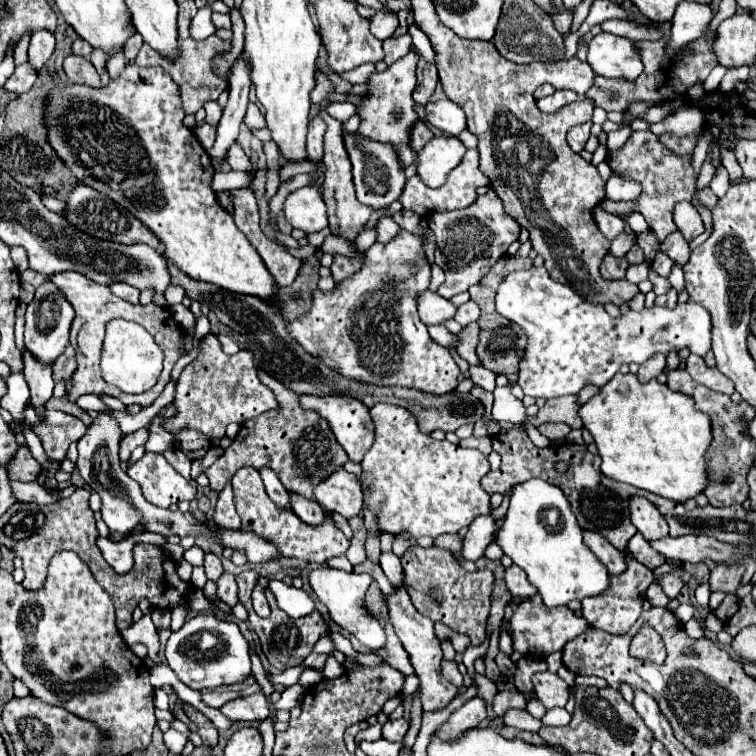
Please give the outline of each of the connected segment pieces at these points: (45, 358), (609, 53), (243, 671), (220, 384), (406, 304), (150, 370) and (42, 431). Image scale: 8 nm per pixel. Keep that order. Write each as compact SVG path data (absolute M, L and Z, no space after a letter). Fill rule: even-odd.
M51 280L39 286L25 314L25 346L33 354L33 358L45 362L45 366L53 366L53 362L61 356L61 352L69 344L69 326L73 318L75 318L75 310L65 300L65 296L53 286Z
M601 32L593 36L589 44L587 62L599 76L605 78L623 78L623 80L637 80L643 62L637 46L623 36L615 36L609 32Z
M195 614L183 624L183 628L179 632L173 632L171 638L167 640L165 658L171 666L171 670L179 676L179 680L193 690L243 684L247 678L253 676L249 642L239 632L239 626L231 624L231 622L223 622L223 620L215 618L213 614ZM201 632L219 634L219 644L207 652L201 652L201 648L197 646ZM213 654L217 654L217 656L213 656Z
M209 332L205 338L201 338L197 358L181 372L171 406L175 408L177 414L165 420L163 424L165 432L177 436L181 430L193 428L207 436L209 440L213 440L225 436L227 424L231 422L243 424L249 418L255 418L257 408L277 410L277 398L259 380L253 354L249 354L249 350L239 350L237 354L229 356L221 350L217 334Z
M401 230L395 240L389 244L375 242L367 250L367 260L363 268L337 284L333 292L315 292L315 300L311 310L301 316L299 320L289 324L289 334L293 340L297 340L311 356L325 362L331 370L337 370L337 374L365 382L375 386L405 386L415 388L427 394L445 394L453 392L459 378L459 368L453 362L447 348L437 344L429 332L427 326L421 322L417 314L415 298L419 292L427 290L429 286L429 262L425 258L425 250L417 236L413 236L407 230Z
M113 320L107 326L103 354L101 354L101 376L105 382L117 386L123 394L143 394L153 388L163 370L163 350L155 344L153 336L139 324L127 320Z
M31 404L25 406L23 418L25 426L29 426L41 438L47 456L57 462L67 458L69 446L77 442L87 428L79 418L59 410L45 410L45 416L39 416Z

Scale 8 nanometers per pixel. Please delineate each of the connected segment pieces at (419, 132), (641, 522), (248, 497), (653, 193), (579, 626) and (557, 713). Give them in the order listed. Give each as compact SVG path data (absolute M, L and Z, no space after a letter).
M415 122L415 126L413 126L413 130L411 130L411 138L409 138L409 144L411 144L411 148L415 150L415 152L419 152L425 144L427 144L427 140L431 140L433 138L433 132L429 130L429 138L427 138L427 124L425 122Z
M643 496L629 498L629 514L633 526L647 538L647 540L657 540L667 536L669 528L663 518L663 514Z
M243 467L233 476L233 494L235 494L233 502L241 518L239 530L253 530L253 534L269 538L283 558L297 558L311 564L323 564L333 556L341 556L349 546L349 540L343 536L341 530L337 530L331 512L325 512L325 522L321 522L321 526L309 526L301 522L301 518L297 518L293 510L281 510L265 494L265 486L259 478L259 472L253 467Z
M649 130L633 132L629 136L629 140L625 142L625 146L615 156L611 156L607 162L613 170L621 170L625 176L629 176L633 180L639 180L641 186L643 186L643 192L641 192L639 200L604 201L603 204L600 204L600 207L613 215L628 214L631 210L641 212L645 216L649 228L655 232L655 236L659 240L663 240L667 234L677 230L677 226L673 222L673 206L677 202L683 202L683 200L691 202L693 194L697 190L697 172L693 170L691 160L693 160L691 154L685 154L685 156L673 154Z
M535 594L535 596L519 602L515 614L509 620L509 626L511 626L511 638L513 638L513 652L517 656L545 658L545 656L553 654L553 652L561 652L565 642L569 642L569 638L575 638L577 634L581 634L589 624L585 622L583 616L577 616L567 606L547 608L541 602L541 596Z
M551 708L541 718L543 726L565 726L569 724L569 720L571 720L571 714L565 708Z

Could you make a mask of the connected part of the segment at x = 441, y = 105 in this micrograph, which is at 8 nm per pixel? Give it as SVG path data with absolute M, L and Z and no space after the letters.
M451 100L429 102L425 106L425 110L427 110L427 120L431 122L431 126L443 130L445 134L459 136L463 130L467 130L467 122L465 122L463 110Z

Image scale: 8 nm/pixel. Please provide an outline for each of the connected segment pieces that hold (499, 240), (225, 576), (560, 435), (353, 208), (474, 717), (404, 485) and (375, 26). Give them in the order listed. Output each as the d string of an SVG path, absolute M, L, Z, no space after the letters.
M493 190L479 196L465 210L433 214L429 218L429 228L437 242L435 258L439 258L441 268L447 268L447 280L437 288L437 294L443 298L465 292L469 286L479 282L495 264L495 260L505 254L507 248L519 238L521 232L521 226L503 210L501 198Z
M223 572L221 578L217 580L217 596L227 606L237 604L237 582L235 582L235 576L231 572Z
M543 424L543 426L539 426L539 432L543 436L547 436L549 440L559 442L559 440L565 440L565 436L571 432L571 428L567 424Z
M325 108L319 110L319 114L327 126L325 130L325 164L327 164L327 172L325 172L325 192L323 192L323 200L327 204L327 216L329 216L329 224L333 228L333 234L339 234L347 240L355 240L355 236L363 230L363 224L369 220L371 216L371 210L357 202L357 196L355 196L355 190L353 190L353 178L351 178L351 162L349 162L349 156L347 156L347 150L345 150L345 144L343 144L343 136L341 136L341 122L331 118L327 114Z
M475 696L469 702L465 702L457 712L453 712L451 718L437 730L437 734L443 740L453 740L461 732L465 732L473 726L479 726L485 718L487 718L487 702L479 696Z
M377 404L371 408L371 418L375 424L375 442L365 454L361 466L363 482L371 488L365 502L379 516L381 532L409 532L415 538L437 538L441 534L455 534L463 526L469 526L477 516L493 512L489 494L479 484L479 480L489 472L489 462L479 450L465 450L447 440L429 438L419 430L417 418L413 418L413 414L401 406Z
M377 10L375 16L371 18L371 32L373 36L377 36L379 40L389 38L399 26L399 20L395 14L387 12L387 10Z

